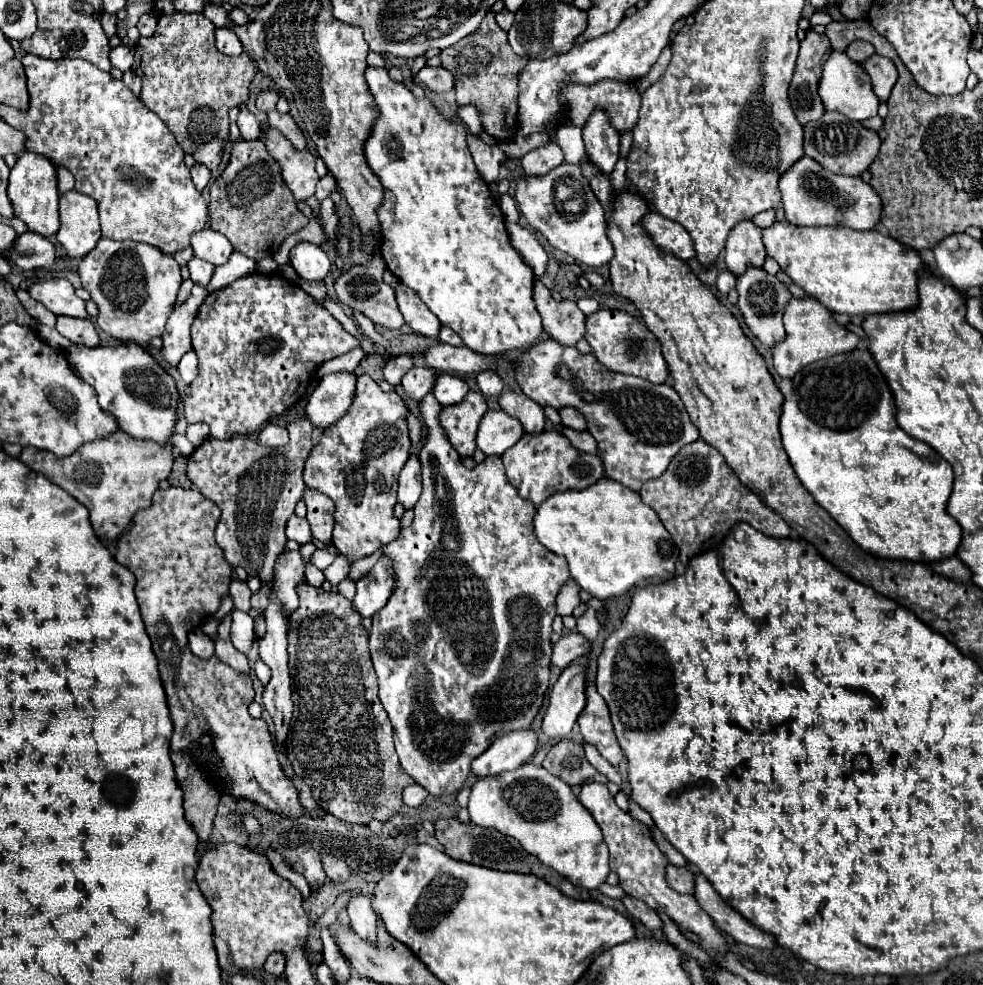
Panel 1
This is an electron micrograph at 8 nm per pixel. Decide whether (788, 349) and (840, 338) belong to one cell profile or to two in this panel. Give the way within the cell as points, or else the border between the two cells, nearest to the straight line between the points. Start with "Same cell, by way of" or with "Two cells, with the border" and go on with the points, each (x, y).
Same cell, by way of (831, 347)

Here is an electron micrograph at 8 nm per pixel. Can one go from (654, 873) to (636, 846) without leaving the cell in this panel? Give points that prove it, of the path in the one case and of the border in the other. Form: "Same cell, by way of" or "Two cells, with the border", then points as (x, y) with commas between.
Same cell, by way of (647, 858)

